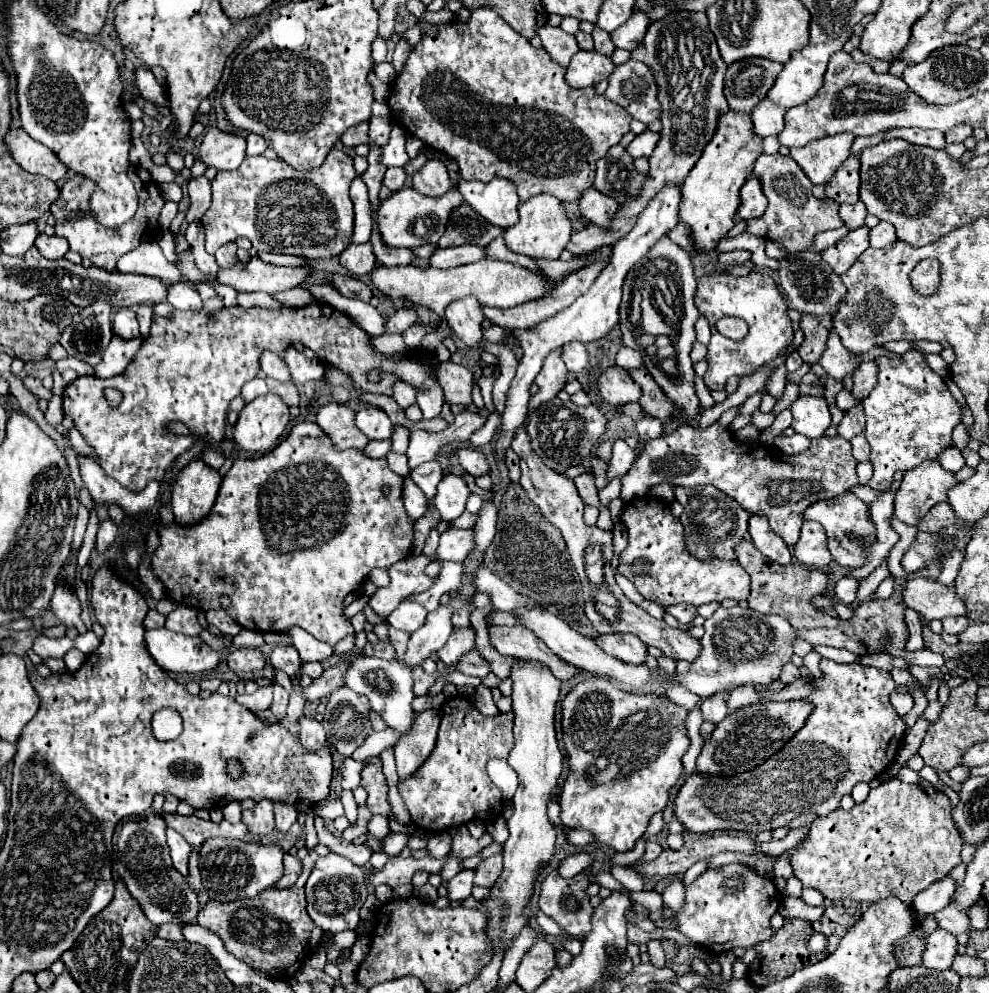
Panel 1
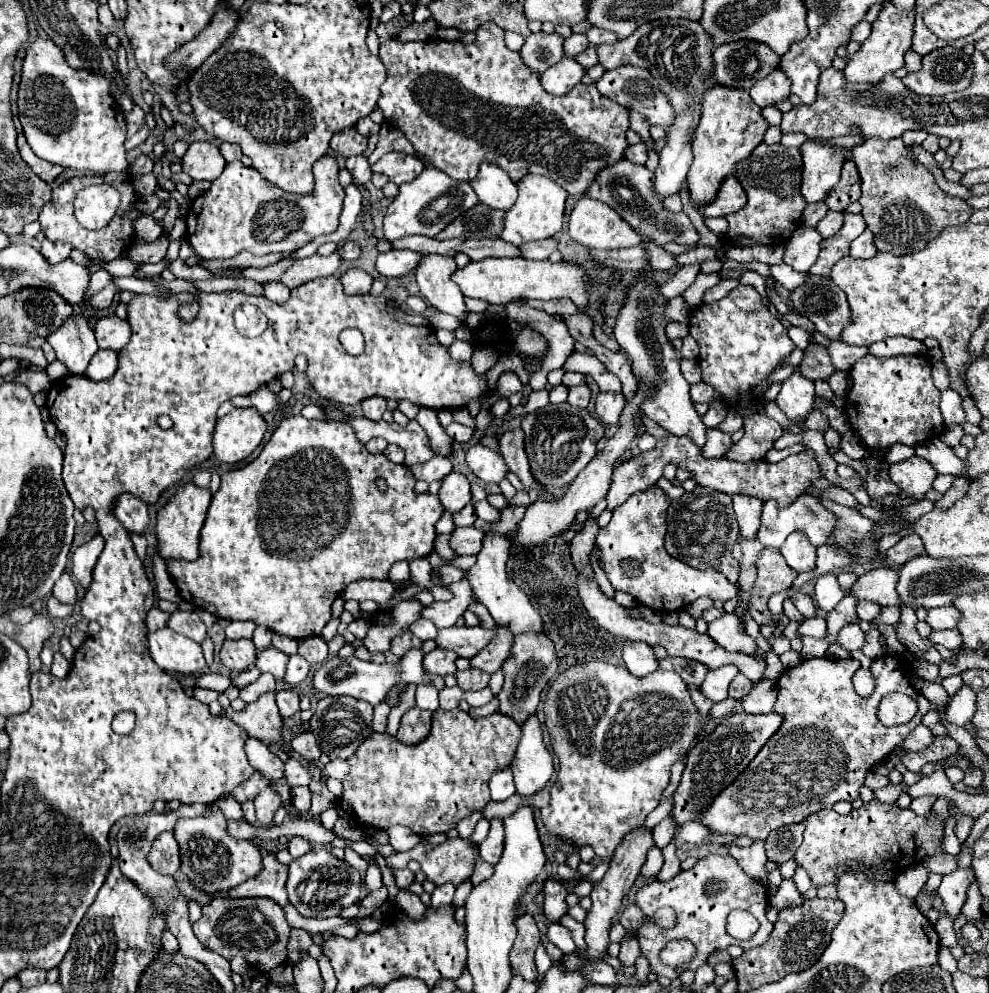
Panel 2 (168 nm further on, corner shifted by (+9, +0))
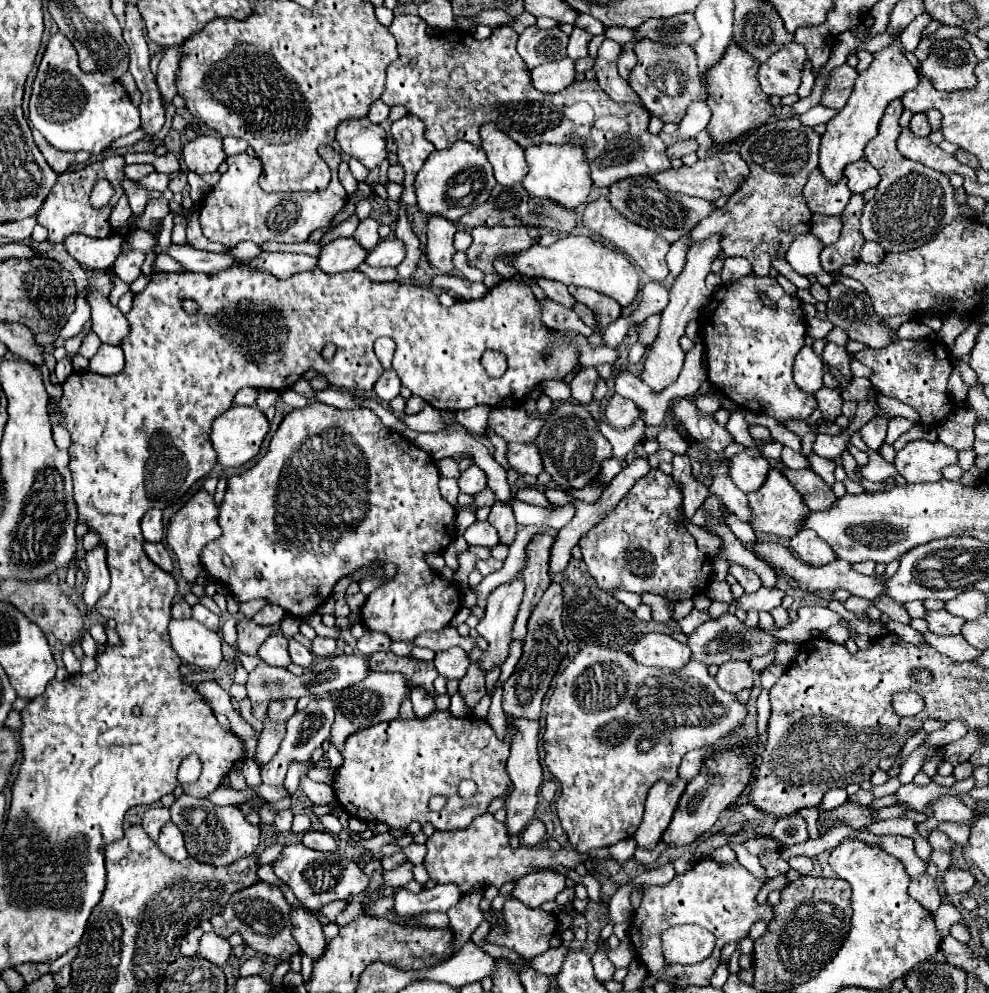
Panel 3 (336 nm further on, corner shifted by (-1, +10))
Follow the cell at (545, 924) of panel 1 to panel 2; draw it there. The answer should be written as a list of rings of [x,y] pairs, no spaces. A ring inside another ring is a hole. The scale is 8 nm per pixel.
[[[553,922],[553,924],[549,926],[547,938],[549,938],[553,944],[557,944],[565,954],[571,954],[573,950],[577,950],[577,946],[575,946],[575,942],[573,942],[573,938],[571,938],[571,932],[569,932],[565,926],[561,926],[559,922]]]

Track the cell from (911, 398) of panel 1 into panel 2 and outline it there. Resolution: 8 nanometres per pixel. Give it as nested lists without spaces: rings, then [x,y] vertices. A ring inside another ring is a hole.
[[[867,354],[851,368],[847,416],[851,428],[873,450],[887,452],[897,442],[917,446],[938,438],[945,429],[939,394],[931,378],[931,362],[925,356],[875,358]]]

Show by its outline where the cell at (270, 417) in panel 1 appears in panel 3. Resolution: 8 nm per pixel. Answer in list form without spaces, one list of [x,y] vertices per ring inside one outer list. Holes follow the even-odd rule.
[[[233,404],[227,412],[223,412],[213,422],[213,428],[211,428],[211,442],[213,442],[213,448],[217,452],[217,460],[229,468],[243,466],[247,460],[251,460],[259,452],[261,442],[263,442],[267,432],[269,432],[269,420],[257,406]]]

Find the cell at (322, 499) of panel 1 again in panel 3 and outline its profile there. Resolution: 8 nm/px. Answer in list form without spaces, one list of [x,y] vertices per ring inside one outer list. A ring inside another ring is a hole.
[[[315,402],[307,408],[297,408],[297,410],[289,412],[283,418],[277,432],[273,434],[269,452],[247,472],[229,478],[227,494],[219,506],[217,522],[221,526],[223,534],[219,540],[215,540],[203,548],[201,564],[203,564],[205,572],[209,574],[209,578],[213,578],[219,584],[229,586],[231,596],[235,596],[239,602],[249,602],[249,600],[261,598],[261,600],[267,600],[269,604],[281,606],[287,614],[291,614],[295,618],[307,618],[327,602],[327,598],[333,594],[333,586],[339,578],[351,576],[361,566],[369,564],[371,560],[381,560],[381,562],[393,562],[397,566],[397,576],[391,582],[387,582],[385,586],[381,586],[379,590],[373,591],[365,601],[361,609],[361,620],[369,630],[387,632],[393,640],[413,640],[423,632],[445,628],[461,606],[461,590],[455,588],[453,584],[445,584],[443,580],[437,582],[437,574],[423,560],[423,556],[429,552],[431,554],[443,552],[455,534],[455,508],[439,492],[439,470],[437,470],[435,462],[431,460],[431,456],[427,456],[427,452],[423,452],[421,448],[411,444],[405,436],[399,436],[397,432],[391,432],[389,428],[385,428],[381,424],[381,420],[367,408],[337,410],[327,404]],[[225,558],[231,560],[231,566],[225,566]]]

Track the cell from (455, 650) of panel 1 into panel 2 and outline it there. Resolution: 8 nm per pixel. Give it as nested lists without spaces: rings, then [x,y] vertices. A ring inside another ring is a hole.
[[[433,650],[423,656],[423,668],[425,672],[439,674],[439,676],[455,674],[457,672],[455,660],[457,660],[457,654],[453,654],[451,650]]]

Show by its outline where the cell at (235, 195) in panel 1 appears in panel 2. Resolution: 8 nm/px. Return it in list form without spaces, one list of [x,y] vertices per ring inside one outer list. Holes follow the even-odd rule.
[[[323,156],[313,166],[315,192],[309,196],[285,194],[269,186],[257,170],[231,162],[223,174],[213,180],[211,188],[199,194],[187,214],[187,238],[195,252],[207,260],[233,258],[241,250],[257,256],[271,252],[297,250],[315,236],[331,234],[339,226],[339,214],[345,192],[337,180],[339,166],[333,156]]]

